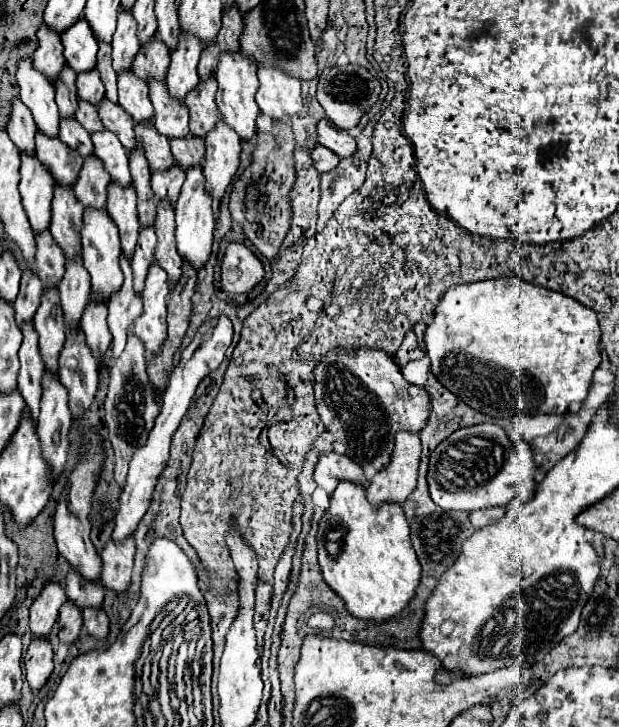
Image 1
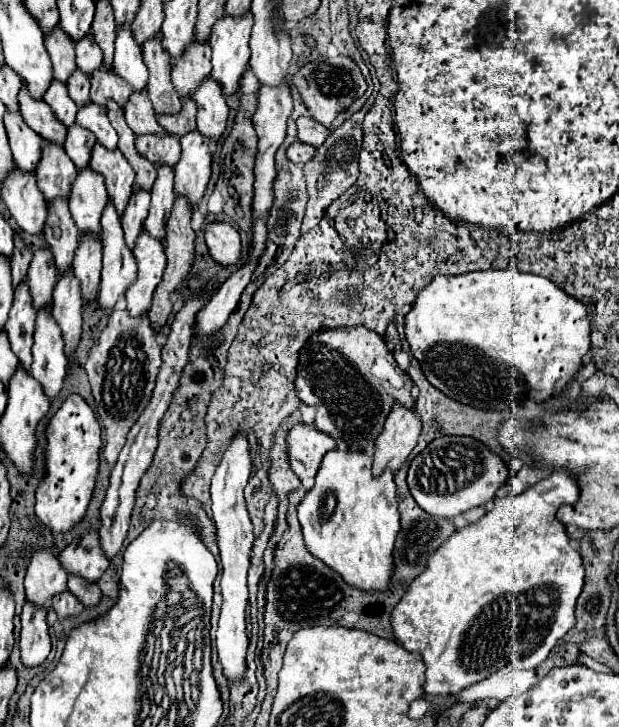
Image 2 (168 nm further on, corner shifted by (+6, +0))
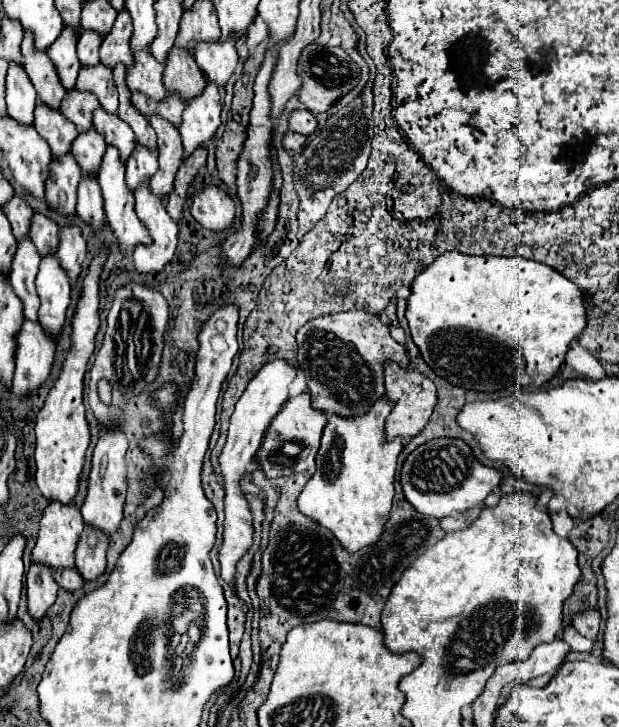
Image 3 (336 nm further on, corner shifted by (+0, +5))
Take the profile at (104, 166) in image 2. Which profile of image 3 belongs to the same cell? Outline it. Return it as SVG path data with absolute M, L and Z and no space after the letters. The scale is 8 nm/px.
M104 109L94 111L94 129L98 129L98 133L102 133L106 145L114 145L120 151L122 163L126 165L128 157L134 151L132 129L118 115L110 115Z

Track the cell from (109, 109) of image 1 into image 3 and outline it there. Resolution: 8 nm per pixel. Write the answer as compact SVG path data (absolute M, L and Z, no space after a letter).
M124 9L122 13L118 13L118 19L112 27L112 31L106 35L106 39L100 45L100 61L102 65L118 65L122 63L126 69L130 69L134 65L134 55L130 51L128 39L132 33L132 21L128 11Z

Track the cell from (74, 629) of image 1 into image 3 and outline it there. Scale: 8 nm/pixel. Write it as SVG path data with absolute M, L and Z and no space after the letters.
M76 569L56 571L56 573L54 573L54 579L56 579L56 583L58 583L62 589L66 589L66 591L78 591L78 589L84 587L84 581L82 581L82 577L78 575Z

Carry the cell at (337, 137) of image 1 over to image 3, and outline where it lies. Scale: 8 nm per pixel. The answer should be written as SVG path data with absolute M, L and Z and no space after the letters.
M308 109L292 111L292 115L290 115L290 131L302 133L302 135L312 135L316 127L318 127L318 121Z

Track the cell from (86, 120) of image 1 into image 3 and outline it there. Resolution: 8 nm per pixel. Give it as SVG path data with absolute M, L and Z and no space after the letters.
M82 31L82 37L78 39L78 59L80 65L98 65L98 49L100 49L102 37L94 31Z

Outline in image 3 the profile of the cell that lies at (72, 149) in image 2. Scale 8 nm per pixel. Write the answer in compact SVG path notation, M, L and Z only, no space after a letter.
M72 89L66 93L60 111L64 113L66 119L70 119L78 133L86 133L86 129L92 129L92 119L94 119L94 109L98 109L100 103L92 93L82 93L78 89Z

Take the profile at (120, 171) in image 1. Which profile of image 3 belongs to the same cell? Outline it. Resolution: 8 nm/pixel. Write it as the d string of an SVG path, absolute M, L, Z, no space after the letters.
M98 63L96 67L82 67L76 87L84 93L94 93L106 113L118 113L118 91L112 81L112 69Z

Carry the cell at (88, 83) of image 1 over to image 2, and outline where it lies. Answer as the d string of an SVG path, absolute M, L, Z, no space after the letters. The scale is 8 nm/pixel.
M86 34L84 38L76 40L76 64L80 66L80 70L84 70L86 74L92 74L92 70L100 68L102 58L104 54L100 46L94 42L92 34Z

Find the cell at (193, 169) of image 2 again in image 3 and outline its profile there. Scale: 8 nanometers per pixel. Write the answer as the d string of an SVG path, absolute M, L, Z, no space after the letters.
M206 85L204 93L186 103L182 113L182 145L184 145L184 159L190 157L200 147L206 147L220 127L220 91L216 85Z

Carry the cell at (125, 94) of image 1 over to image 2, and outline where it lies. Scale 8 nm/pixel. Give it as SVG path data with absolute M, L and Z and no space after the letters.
M122 24L118 28L116 52L114 52L114 70L132 84L134 90L142 90L148 82L148 68L144 66L142 46L134 40L130 26Z

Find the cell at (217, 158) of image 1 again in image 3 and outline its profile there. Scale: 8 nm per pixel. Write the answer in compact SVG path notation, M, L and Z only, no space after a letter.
M234 41L200 43L194 49L194 59L202 69L206 81L214 81L218 89L222 89L228 83L238 63Z

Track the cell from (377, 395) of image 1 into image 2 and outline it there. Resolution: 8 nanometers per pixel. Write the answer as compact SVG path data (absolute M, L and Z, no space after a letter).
M366 326L318 330L298 356L296 394L316 408L316 428L352 450L368 450L394 402L414 406L410 376L398 368L382 336Z

